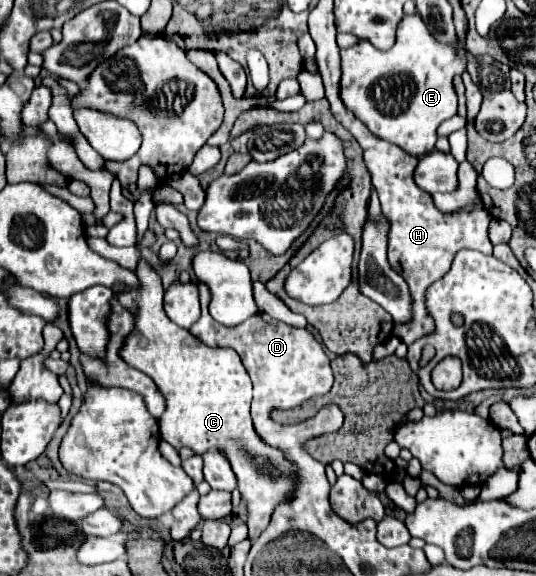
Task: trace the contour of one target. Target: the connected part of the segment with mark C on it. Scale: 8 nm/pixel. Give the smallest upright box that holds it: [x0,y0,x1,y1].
[120,260,298,542]

